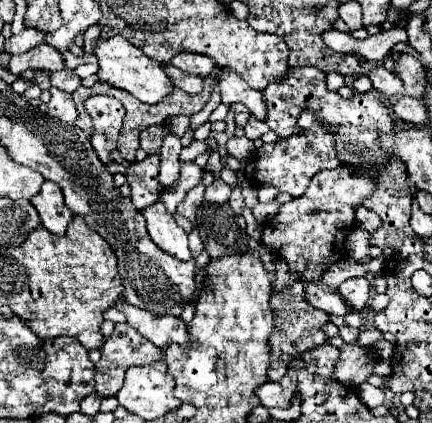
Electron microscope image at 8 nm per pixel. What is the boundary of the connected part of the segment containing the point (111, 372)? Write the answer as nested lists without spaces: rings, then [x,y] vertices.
[[[117,323],[113,335],[103,343],[101,347],[101,359],[95,363],[95,391],[101,397],[113,397],[119,387],[123,387],[123,375],[129,367],[133,365],[145,365],[145,363],[155,363],[163,359],[163,351],[155,347],[151,341],[143,339],[131,325],[127,323]]]

